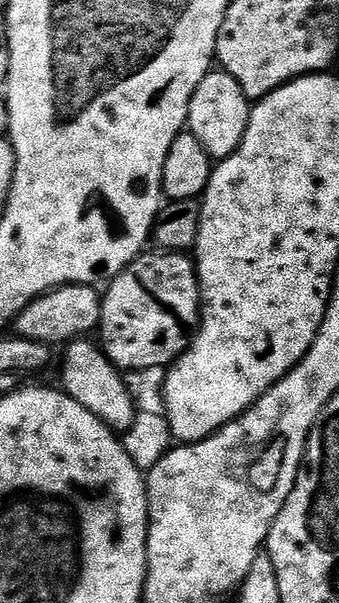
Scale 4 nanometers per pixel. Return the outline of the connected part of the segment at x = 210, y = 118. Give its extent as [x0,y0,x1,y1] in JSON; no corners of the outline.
[186,70,253,162]

